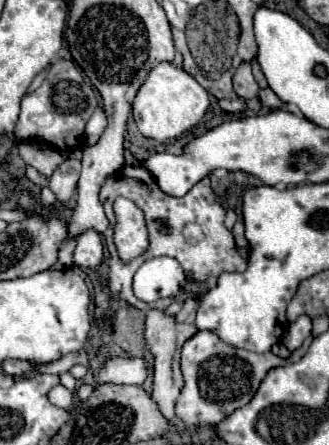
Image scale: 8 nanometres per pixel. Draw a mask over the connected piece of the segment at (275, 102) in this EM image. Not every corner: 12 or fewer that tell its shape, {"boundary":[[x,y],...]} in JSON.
{"boundary":[[269,87],[259,91],[263,107],[281,109],[283,101]]}

